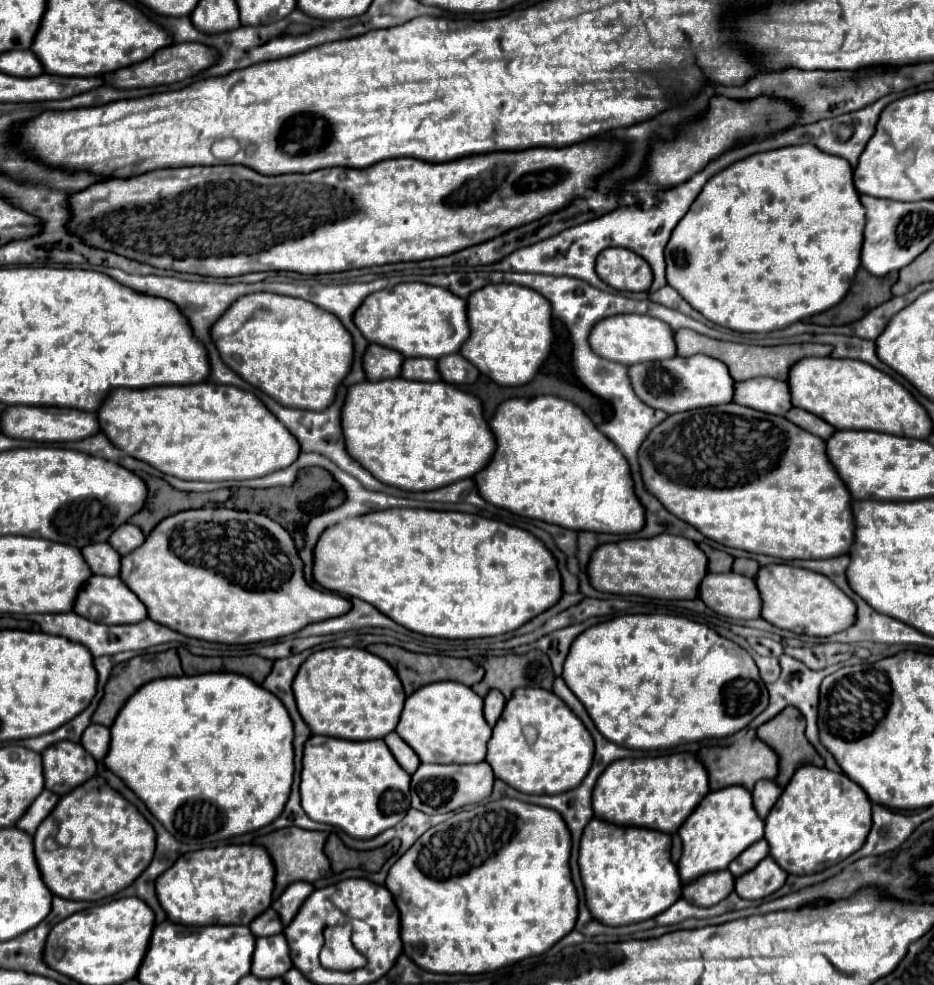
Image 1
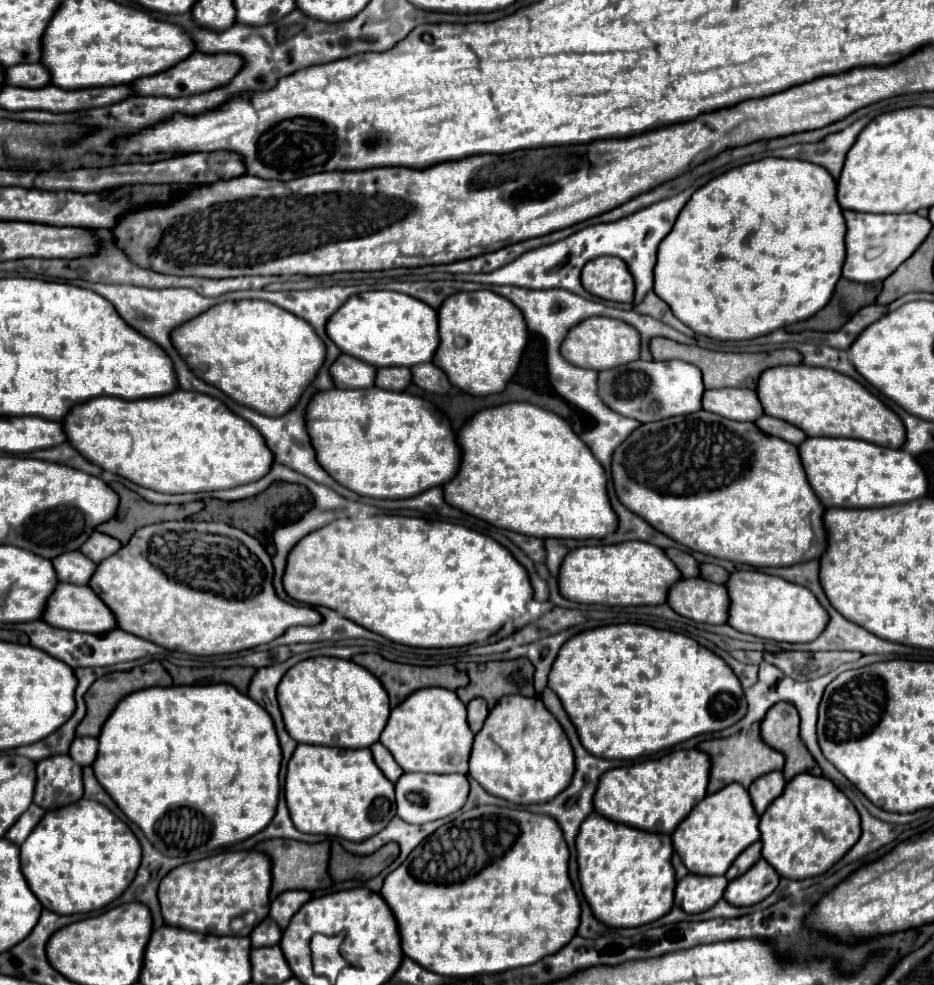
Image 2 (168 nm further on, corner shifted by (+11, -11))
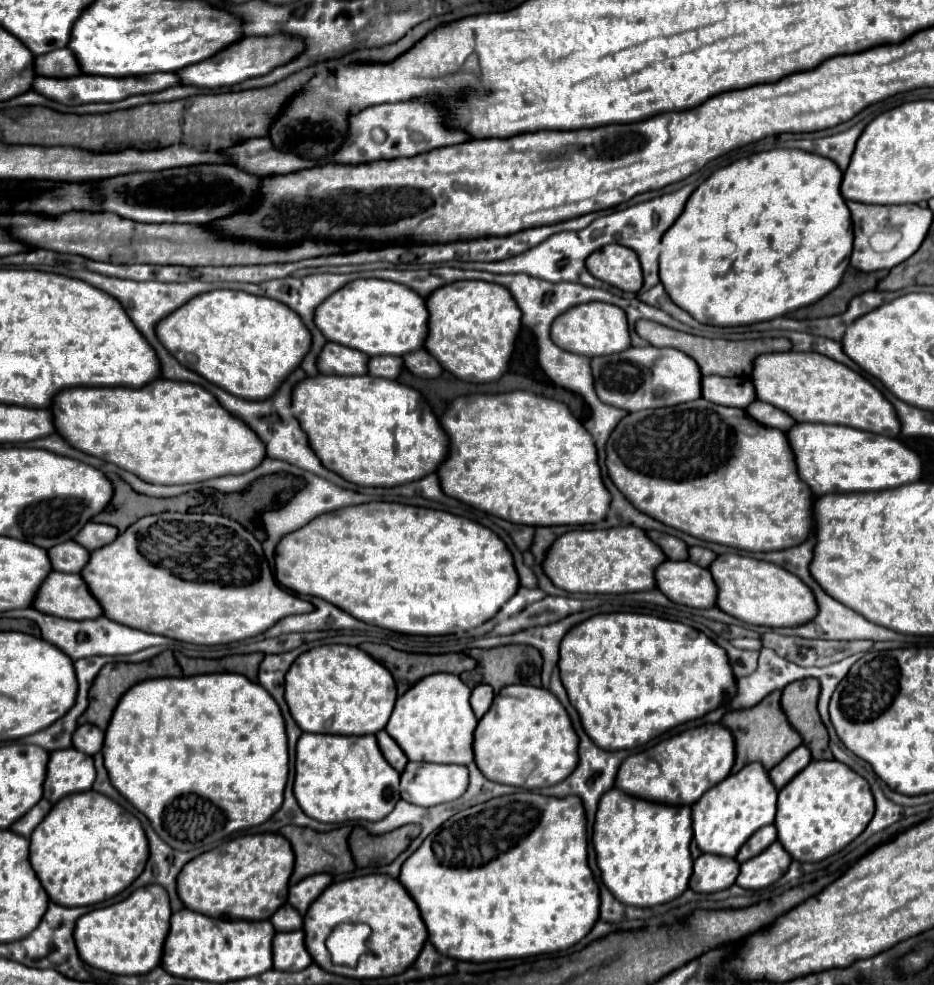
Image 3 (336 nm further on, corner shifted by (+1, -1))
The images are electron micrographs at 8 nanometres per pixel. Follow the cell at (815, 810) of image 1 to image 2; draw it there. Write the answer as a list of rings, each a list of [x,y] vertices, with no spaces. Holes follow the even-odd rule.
[[[798,774],[760,816],[762,858],[790,880],[824,874],[860,838],[860,814],[848,796],[828,778]]]

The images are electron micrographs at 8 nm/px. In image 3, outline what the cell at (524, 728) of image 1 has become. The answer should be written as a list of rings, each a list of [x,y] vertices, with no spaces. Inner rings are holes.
[[[512,684],[496,694],[494,706],[478,722],[474,762],[488,780],[498,784],[524,790],[554,786],[578,764],[578,736],[570,726],[570,716],[550,690]]]

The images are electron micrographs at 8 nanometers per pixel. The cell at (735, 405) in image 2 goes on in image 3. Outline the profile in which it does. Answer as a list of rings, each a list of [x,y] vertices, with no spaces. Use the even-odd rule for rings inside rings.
[[[704,376],[702,378],[702,396],[708,402],[718,402],[722,406],[748,408],[756,400],[756,388],[750,378],[722,378],[722,376]]]

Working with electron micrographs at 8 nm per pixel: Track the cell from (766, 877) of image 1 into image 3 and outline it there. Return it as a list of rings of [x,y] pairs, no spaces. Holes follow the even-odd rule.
[[[774,842],[762,854],[758,854],[756,858],[752,858],[740,866],[736,884],[746,890],[762,890],[762,888],[774,884],[778,878],[782,878],[788,870],[790,862],[792,862],[790,854],[782,848],[780,842]]]

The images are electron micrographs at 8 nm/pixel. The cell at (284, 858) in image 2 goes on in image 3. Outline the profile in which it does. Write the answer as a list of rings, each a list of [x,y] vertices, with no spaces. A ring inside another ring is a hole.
[[[284,826],[278,830],[278,834],[282,834],[294,850],[296,862],[294,862],[294,872],[290,876],[290,884],[298,884],[298,880],[310,876],[310,874],[318,874],[318,872],[326,872],[326,874],[346,874],[354,870],[354,862],[348,850],[348,834],[350,834],[350,826],[342,826],[330,832],[316,832],[312,828],[300,828],[300,826]]]

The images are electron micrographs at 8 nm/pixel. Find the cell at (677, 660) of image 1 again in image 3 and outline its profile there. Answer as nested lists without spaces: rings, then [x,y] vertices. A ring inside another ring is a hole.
[[[630,612],[598,614],[574,626],[560,644],[558,668],[570,704],[578,710],[586,734],[604,750],[640,748],[678,724],[728,706],[734,698],[736,682],[726,650],[706,638],[704,632],[682,622]]]

